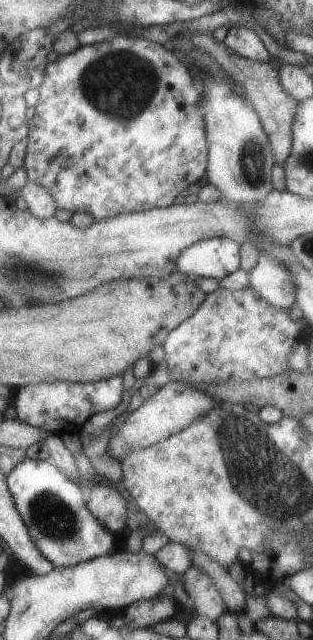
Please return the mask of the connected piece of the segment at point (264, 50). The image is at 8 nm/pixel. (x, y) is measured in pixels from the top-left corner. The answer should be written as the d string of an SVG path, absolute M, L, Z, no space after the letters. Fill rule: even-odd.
M231 27L225 41L235 54L246 59L259 61L260 63L275 60L271 50L267 48L265 40L251 27Z

